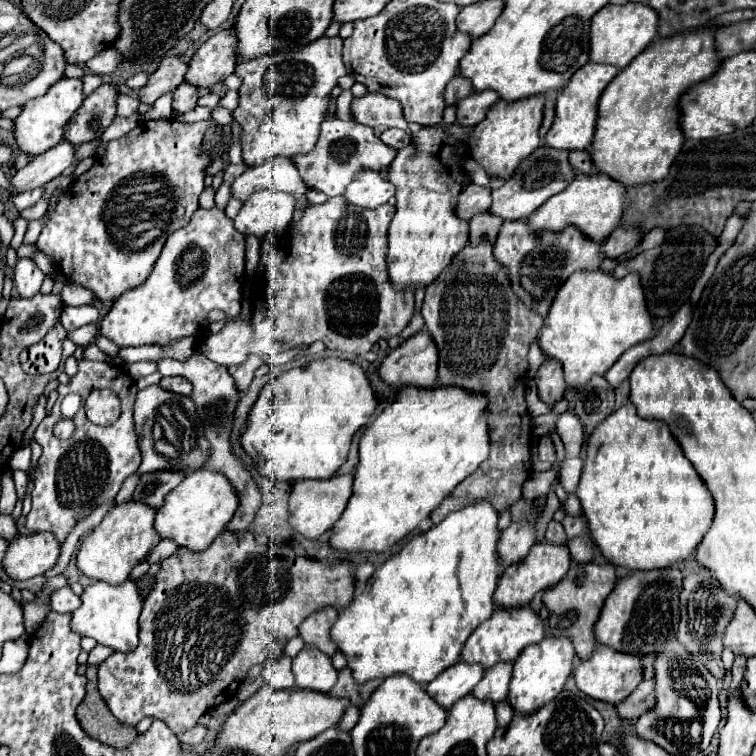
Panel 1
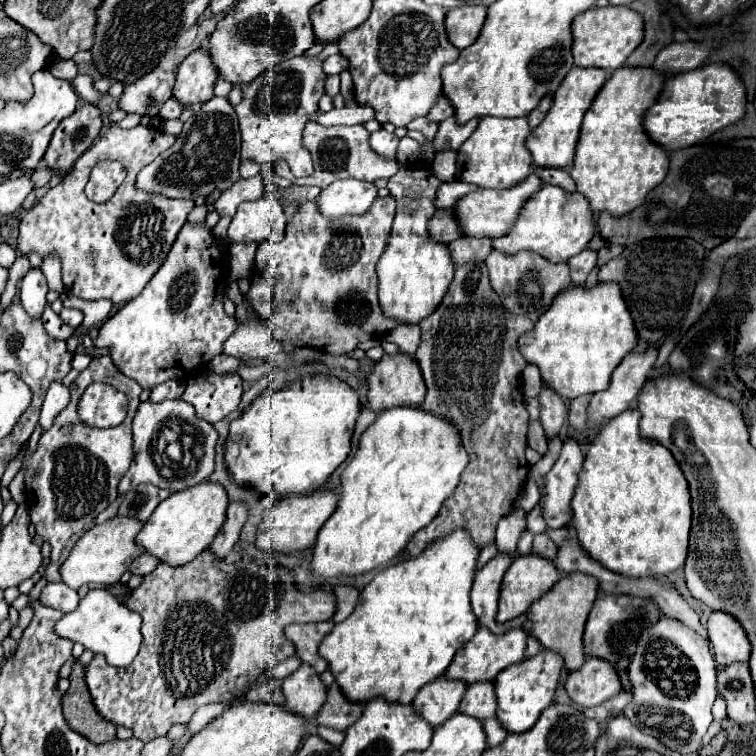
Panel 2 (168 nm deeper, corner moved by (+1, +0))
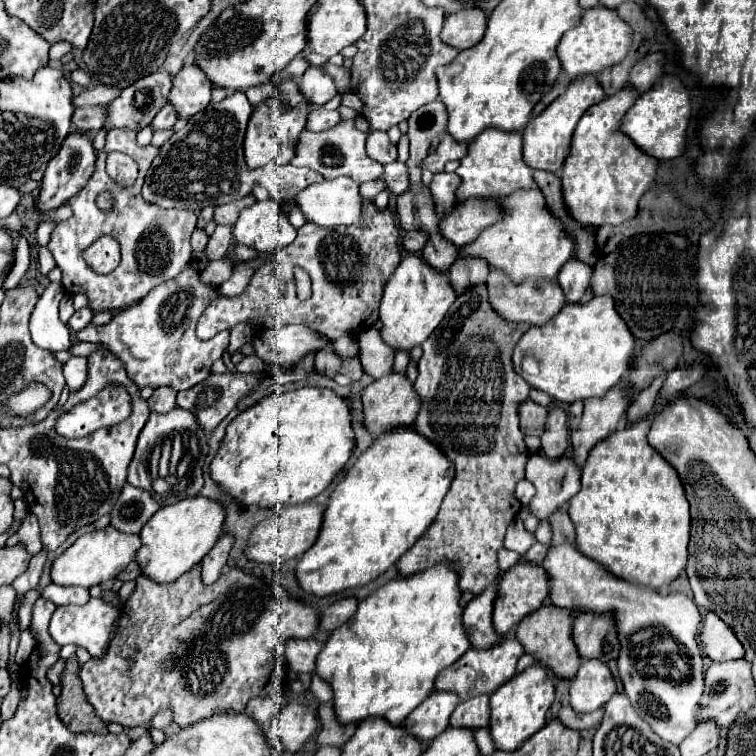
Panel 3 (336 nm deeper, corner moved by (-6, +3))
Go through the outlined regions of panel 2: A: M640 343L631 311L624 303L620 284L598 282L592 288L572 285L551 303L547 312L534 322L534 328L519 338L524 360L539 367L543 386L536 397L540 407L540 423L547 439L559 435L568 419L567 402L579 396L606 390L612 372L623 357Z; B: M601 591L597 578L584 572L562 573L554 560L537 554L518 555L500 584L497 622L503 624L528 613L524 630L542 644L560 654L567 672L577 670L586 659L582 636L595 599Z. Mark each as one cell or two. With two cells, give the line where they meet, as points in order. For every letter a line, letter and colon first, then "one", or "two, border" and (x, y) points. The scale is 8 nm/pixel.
A: two, border (543, 383), (555, 391), (566, 402)
B: two, border (563, 574), (547, 591), (530, 604), (528, 612)

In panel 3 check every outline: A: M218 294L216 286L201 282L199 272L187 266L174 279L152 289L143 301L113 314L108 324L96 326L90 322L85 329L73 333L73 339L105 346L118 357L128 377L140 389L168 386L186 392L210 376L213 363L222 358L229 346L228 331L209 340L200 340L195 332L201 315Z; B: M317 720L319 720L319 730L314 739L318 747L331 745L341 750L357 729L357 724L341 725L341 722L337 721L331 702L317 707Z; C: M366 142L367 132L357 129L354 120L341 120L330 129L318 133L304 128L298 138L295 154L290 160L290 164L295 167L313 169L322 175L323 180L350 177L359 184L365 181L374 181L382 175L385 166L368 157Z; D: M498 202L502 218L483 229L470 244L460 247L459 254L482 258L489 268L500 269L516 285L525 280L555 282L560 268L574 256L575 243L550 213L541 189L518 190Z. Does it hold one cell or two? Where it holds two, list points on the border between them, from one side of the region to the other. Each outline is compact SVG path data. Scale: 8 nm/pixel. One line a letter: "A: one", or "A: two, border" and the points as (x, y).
A: one
B: one
C: one
D: one

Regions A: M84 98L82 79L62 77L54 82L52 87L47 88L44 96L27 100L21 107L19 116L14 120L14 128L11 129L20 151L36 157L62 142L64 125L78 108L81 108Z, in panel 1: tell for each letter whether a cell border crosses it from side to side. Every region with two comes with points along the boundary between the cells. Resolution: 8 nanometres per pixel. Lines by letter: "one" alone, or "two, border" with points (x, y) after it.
A: one

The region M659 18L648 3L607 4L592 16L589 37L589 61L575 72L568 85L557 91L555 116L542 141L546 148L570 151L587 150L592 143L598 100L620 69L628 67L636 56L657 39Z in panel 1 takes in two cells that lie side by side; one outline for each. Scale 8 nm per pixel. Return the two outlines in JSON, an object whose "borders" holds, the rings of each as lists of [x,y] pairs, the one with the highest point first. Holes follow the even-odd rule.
{"borders":[[[[627,2],[624,5],[607,4],[592,16],[589,37],[589,61],[611,64],[624,69],[636,56],[657,39],[659,18],[648,3]]],[[[588,61],[575,72],[568,85],[557,91],[555,116],[551,128],[542,141],[546,148],[570,151],[587,150],[592,143],[596,118],[598,116],[598,100],[611,80],[618,75],[619,68],[611,64]]]]}

